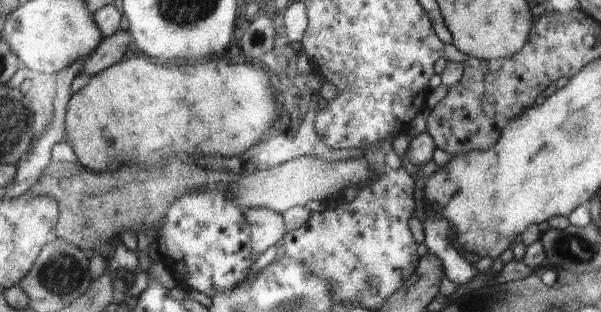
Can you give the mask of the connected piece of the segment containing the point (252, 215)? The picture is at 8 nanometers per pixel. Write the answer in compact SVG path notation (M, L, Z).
M259 207L243 209L250 231L250 243L255 257L265 253L271 245L278 245L287 233L281 214L269 208Z

